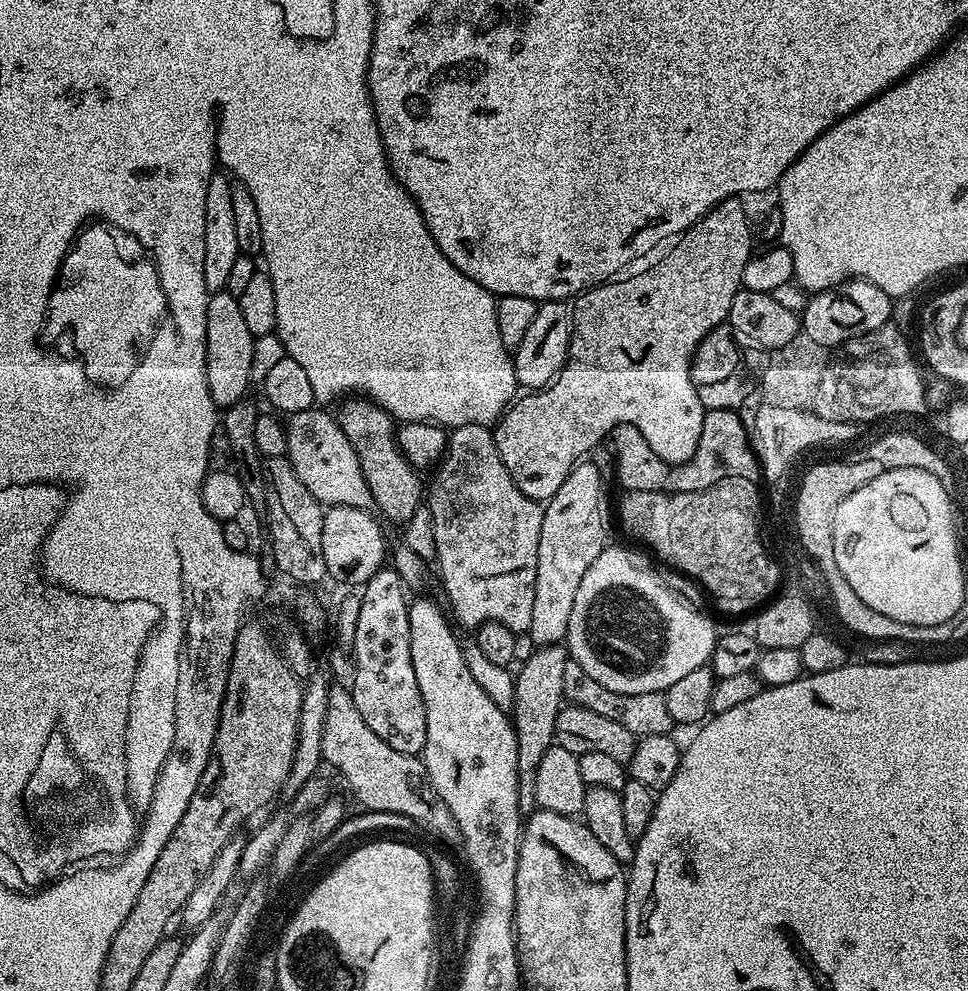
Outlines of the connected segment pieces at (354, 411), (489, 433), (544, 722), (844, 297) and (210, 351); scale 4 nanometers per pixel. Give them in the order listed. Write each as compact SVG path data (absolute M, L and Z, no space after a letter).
M348 398L340 406L340 409L335 410L334 417L357 452L375 507L392 520L407 522L422 504L421 473L404 457L396 441L398 428L392 415L367 398Z
M482 424L451 429L448 447L435 472L432 489L426 492L426 505L432 515L433 541L436 544L434 560L436 564L440 563L440 576L452 603L451 615L455 623L476 630L482 624L495 622L505 624L514 633L527 633L530 614L534 610L543 507L518 490L514 478L510 478L510 470L506 470L502 462L493 429Z
M551 644L545 648L537 647L536 652L528 656L528 661L520 668L520 673L515 673L515 686L513 704L510 709L512 726L516 730L516 749L518 750L518 762L516 769L520 775L520 807L528 810L533 807L532 787L538 770L538 762L542 760L542 754L553 747L556 735L556 719L561 708L565 707L564 683L566 682L566 662L570 659L570 653L564 644Z
M852 278L835 288L815 293L802 309L802 332L814 342L832 350L846 336L863 332L866 328L878 330L889 323L892 316L893 297L888 296L878 284L863 278Z
M226 290L211 293L206 306L206 378L217 409L228 409L249 395L248 384L253 383L250 374L253 339L250 329L246 327L246 317L242 314L239 299Z

